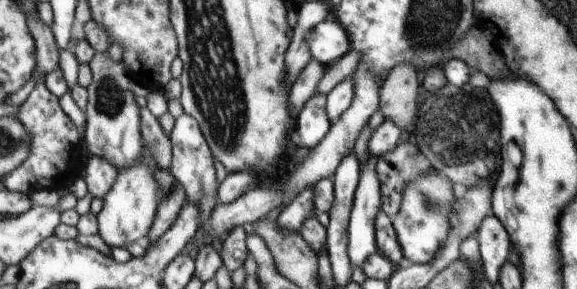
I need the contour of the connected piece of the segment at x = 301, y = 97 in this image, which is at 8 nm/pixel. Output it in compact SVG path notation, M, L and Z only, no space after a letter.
M311 58L305 69L297 76L292 85L293 88L289 92L289 112L295 118L299 117L305 102L310 100L313 94L316 94L317 86L327 69L327 66L323 66L323 64Z

